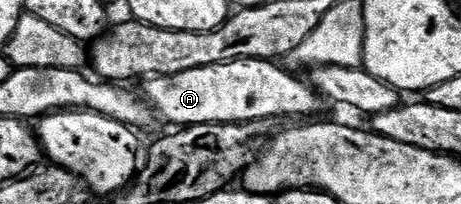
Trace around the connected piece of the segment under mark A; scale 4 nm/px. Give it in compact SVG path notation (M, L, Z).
M241 59L240 61L232 61L224 65L204 65L204 69L188 69L188 73L176 73L175 75L156 75L145 80L146 92L144 98L159 116L162 115L170 123L175 123L175 128L181 129L191 127L192 125L204 125L205 123L257 123L259 121L267 121L266 119L278 119L281 115L306 115L302 117L318 117L322 111L324 98L321 92L315 90L309 82L297 79L294 75L289 75L277 62L268 59Z

